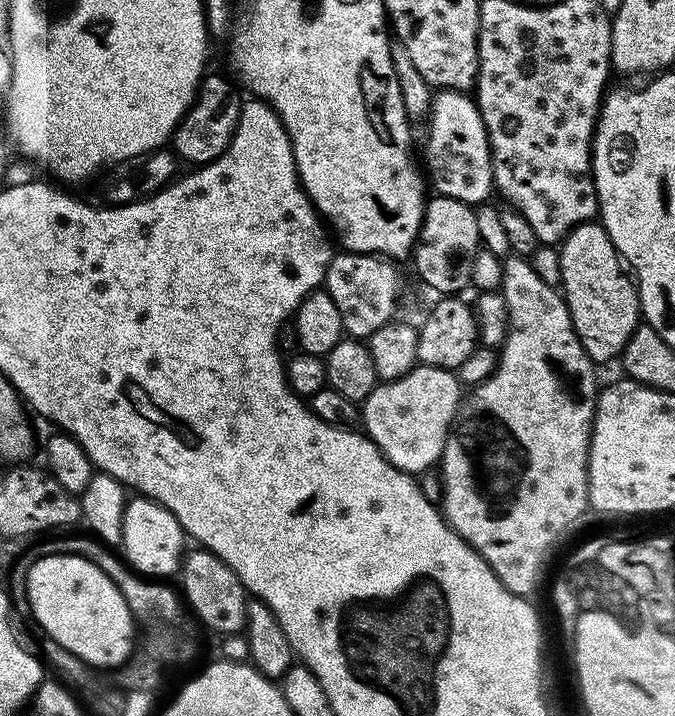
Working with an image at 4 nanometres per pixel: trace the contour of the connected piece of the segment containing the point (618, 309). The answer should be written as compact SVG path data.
M599 222L578 225L559 245L558 251L562 262L560 288L570 310L570 318L574 322L574 330L586 354L596 366L601 366L600 364L606 363L607 360L615 361L623 354L626 342L630 342L630 334L634 334L634 330L642 323L640 294L633 277L626 271L626 265L621 260L620 253L616 251L614 242L610 242L604 225Z

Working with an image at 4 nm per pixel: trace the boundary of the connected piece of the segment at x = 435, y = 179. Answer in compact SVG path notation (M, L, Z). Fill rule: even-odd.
M437 91L432 97L432 111L428 113L426 127L428 137L424 140L423 167L431 191L463 204L475 206L485 203L491 197L488 195L494 192L492 147L475 99L468 92Z

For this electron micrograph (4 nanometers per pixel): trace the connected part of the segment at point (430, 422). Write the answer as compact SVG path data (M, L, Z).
M417 366L402 378L377 383L362 405L362 428L398 470L409 474L435 469L462 399L462 385L444 368Z

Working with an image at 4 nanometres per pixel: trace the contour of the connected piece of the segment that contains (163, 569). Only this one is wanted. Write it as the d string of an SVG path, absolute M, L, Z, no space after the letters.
M137 495L129 499L124 508L122 518L122 538L120 544L124 552L122 556L135 571L145 578L175 577L180 571L182 557L185 555L184 540L186 533L181 528L178 518L170 514L158 502L149 500L147 496Z

